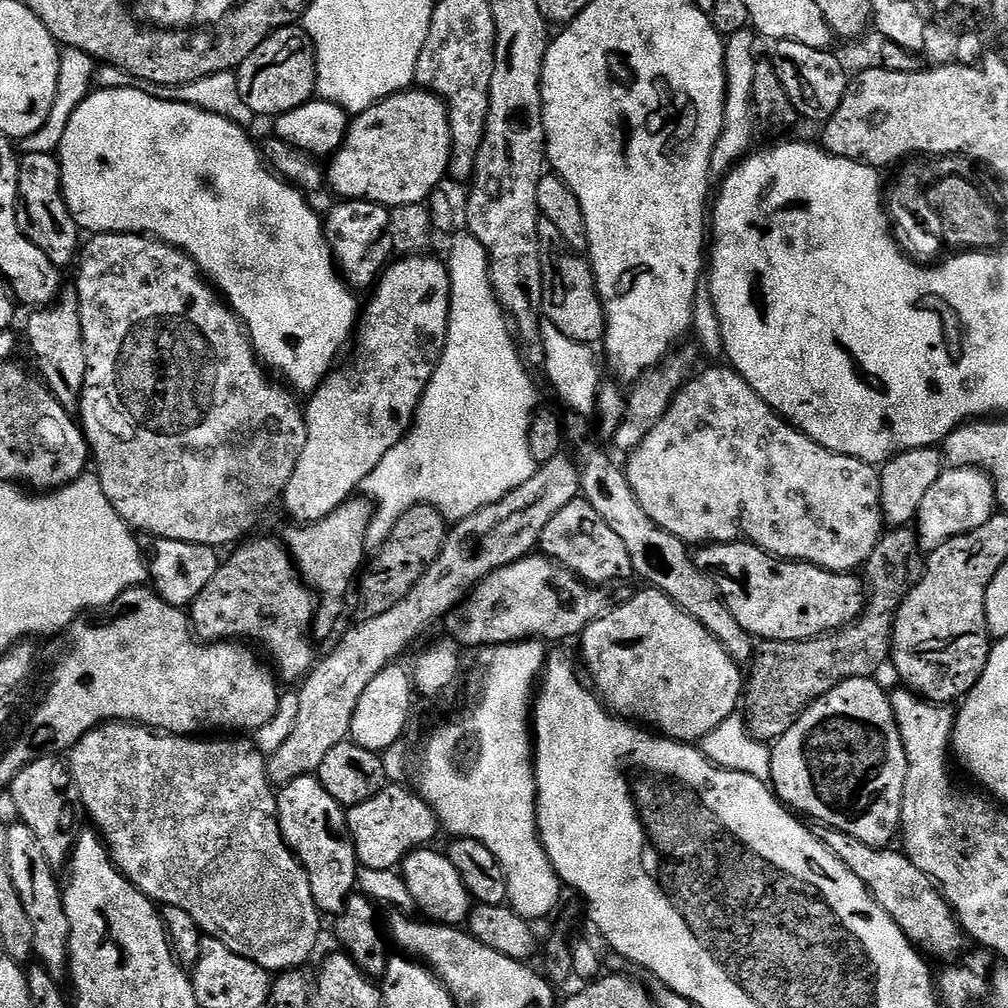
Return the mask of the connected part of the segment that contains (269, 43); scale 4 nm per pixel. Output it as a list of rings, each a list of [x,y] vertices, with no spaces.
[[[300,26],[280,28],[242,62],[236,72],[236,85],[249,113],[275,118],[302,106],[316,96],[316,47],[311,35]]]

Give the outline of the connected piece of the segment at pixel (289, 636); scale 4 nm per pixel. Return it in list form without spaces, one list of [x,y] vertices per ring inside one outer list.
[[[252,539],[233,547],[232,557],[225,559],[214,578],[206,582],[202,594],[190,605],[190,624],[204,642],[257,640],[272,655],[279,679],[292,686],[303,681],[318,663],[312,645],[318,600],[297,572],[283,543]]]

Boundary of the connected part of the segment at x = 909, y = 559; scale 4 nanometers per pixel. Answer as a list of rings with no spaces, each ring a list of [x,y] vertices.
[[[911,527],[894,528],[885,531],[868,560],[862,565],[862,576],[870,585],[864,613],[846,628],[826,632],[823,636],[812,636],[808,640],[760,640],[754,648],[754,659],[746,672],[746,683],[742,693],[742,715],[750,734],[755,740],[775,742],[818,698],[830,694],[834,686],[850,678],[872,678],[883,664],[887,665],[892,650],[892,627],[896,611],[908,597],[908,592],[924,576],[924,560],[920,541]]]

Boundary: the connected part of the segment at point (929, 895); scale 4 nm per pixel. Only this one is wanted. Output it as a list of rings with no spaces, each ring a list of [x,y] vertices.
[[[820,826],[815,829],[815,833],[851,872],[862,878],[862,882],[868,887],[868,892],[876,899],[878,906],[882,906],[882,910],[886,910],[886,914],[894,918],[894,922],[908,935],[908,939],[917,949],[923,950],[929,957],[937,956],[940,960],[948,960],[944,962],[959,961],[956,959],[959,958],[964,944],[966,945],[960,921],[956,919],[955,912],[944,899],[936,883],[926,874],[922,874],[922,870],[918,870],[918,866],[914,866],[903,851],[896,849],[895,852],[895,847],[892,846],[886,848],[866,846],[866,842],[858,842],[858,838],[837,828]]]

